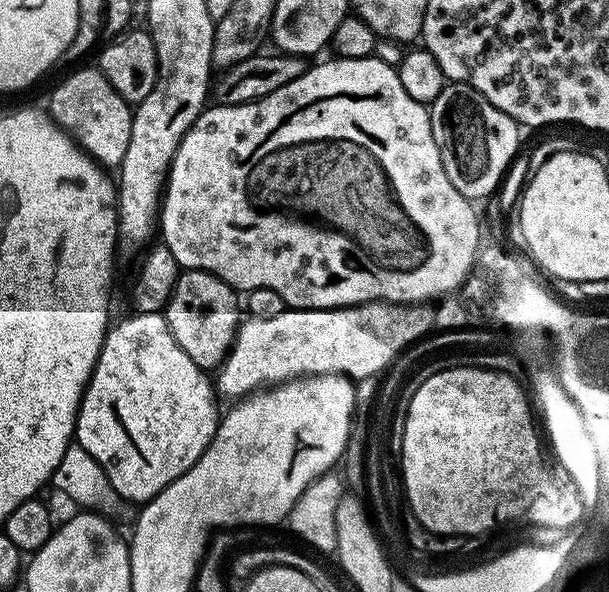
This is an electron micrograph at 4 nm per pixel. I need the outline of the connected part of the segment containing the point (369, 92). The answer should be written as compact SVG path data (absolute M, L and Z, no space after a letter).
M373 54L366 58L354 58L353 60L331 58L332 60L326 61L325 64L316 64L313 68L311 65L298 78L294 78L294 82L286 82L286 86L274 90L274 94L266 94L261 100L251 100L245 104L216 104L215 106L205 107L199 118L188 127L188 132L180 140L180 147L177 148L171 167L166 173L166 187L162 192L162 207L158 212L158 224L160 220L159 239L170 250L170 254L174 254L176 263L181 269L197 268L203 272L209 272L218 278L222 278L222 282L226 282L233 290L240 291L241 288L241 293L244 294L259 288L274 290L274 294L278 294L278 298L282 298L285 305L292 310L350 308L353 304L375 304L377 302L395 306L416 306L421 302L428 302L424 300L434 299L435 296L438 296L437 298L447 297L459 289L462 280L468 277L468 273L476 260L476 253L482 245L480 220L476 217L475 210L472 209L475 208L473 201L466 199L462 194L458 194L458 190L454 190L454 186L450 186L450 178L446 178L446 170L442 170L442 158L438 154L438 146L434 142L428 108L423 104L419 104L414 98L410 98L410 94L406 94L406 90L402 90L399 71L393 65L391 68L386 61L379 60L378 57L379 55Z

